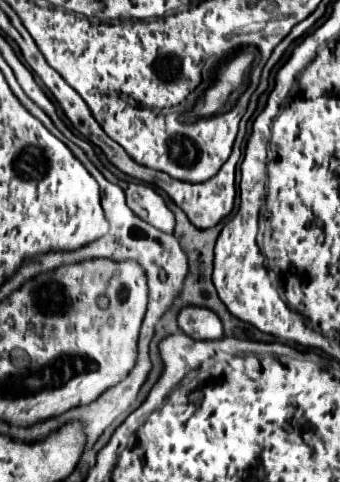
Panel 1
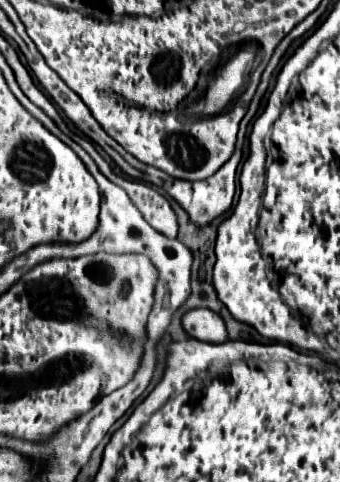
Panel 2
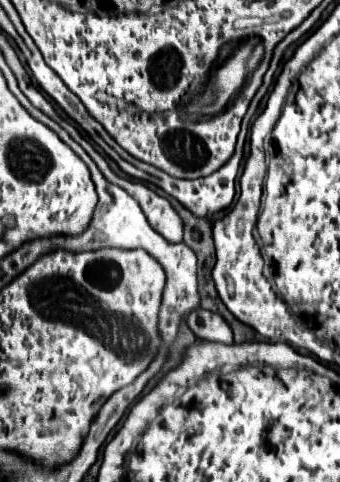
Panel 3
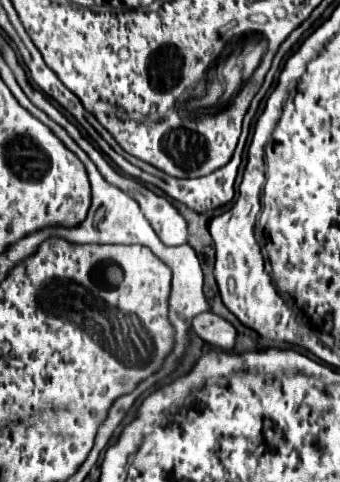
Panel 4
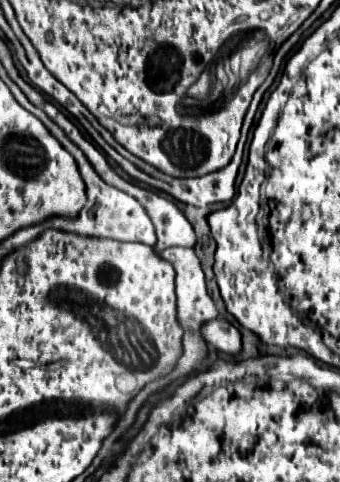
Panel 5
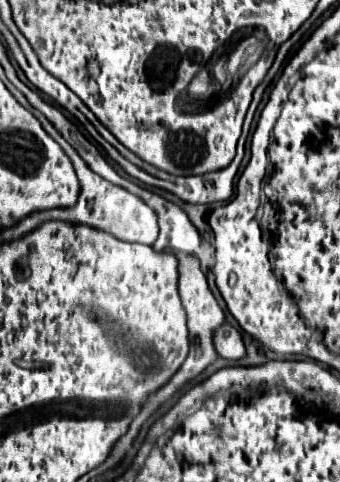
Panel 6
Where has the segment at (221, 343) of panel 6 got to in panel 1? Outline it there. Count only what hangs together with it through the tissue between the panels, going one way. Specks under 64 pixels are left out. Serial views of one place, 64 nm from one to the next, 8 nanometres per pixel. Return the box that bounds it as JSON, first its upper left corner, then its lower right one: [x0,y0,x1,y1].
[178,306,224,340]

